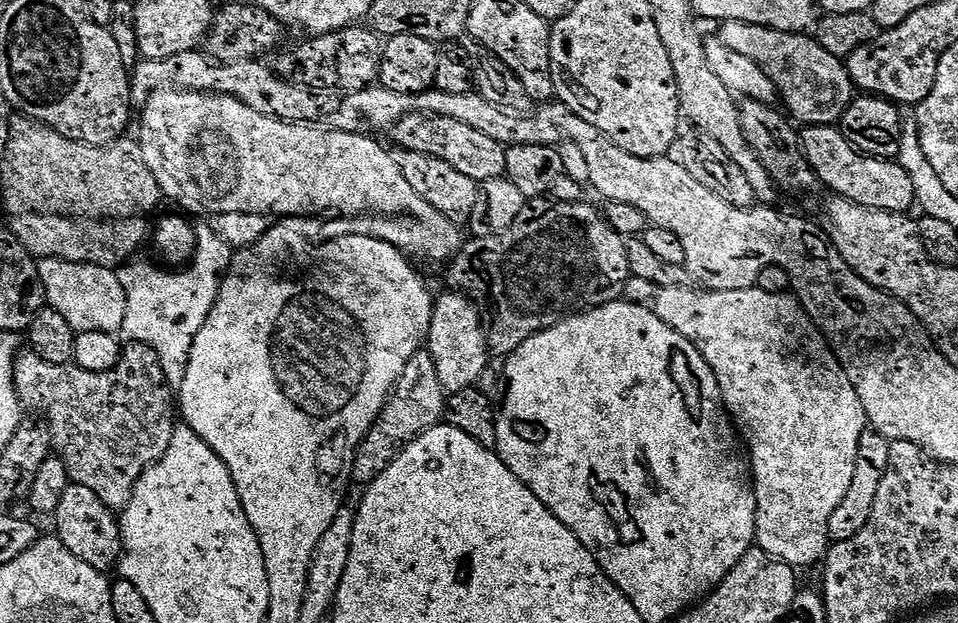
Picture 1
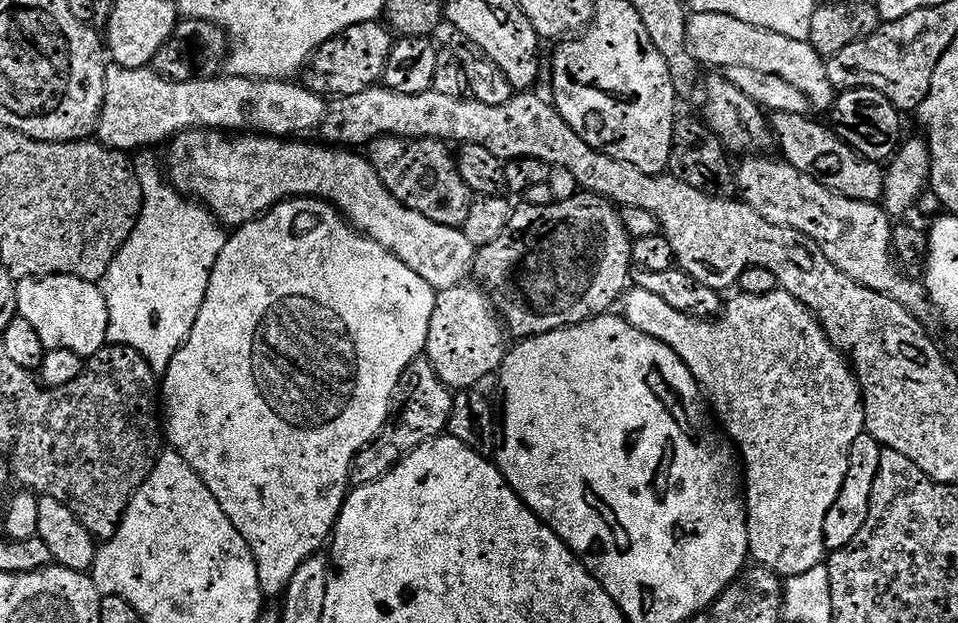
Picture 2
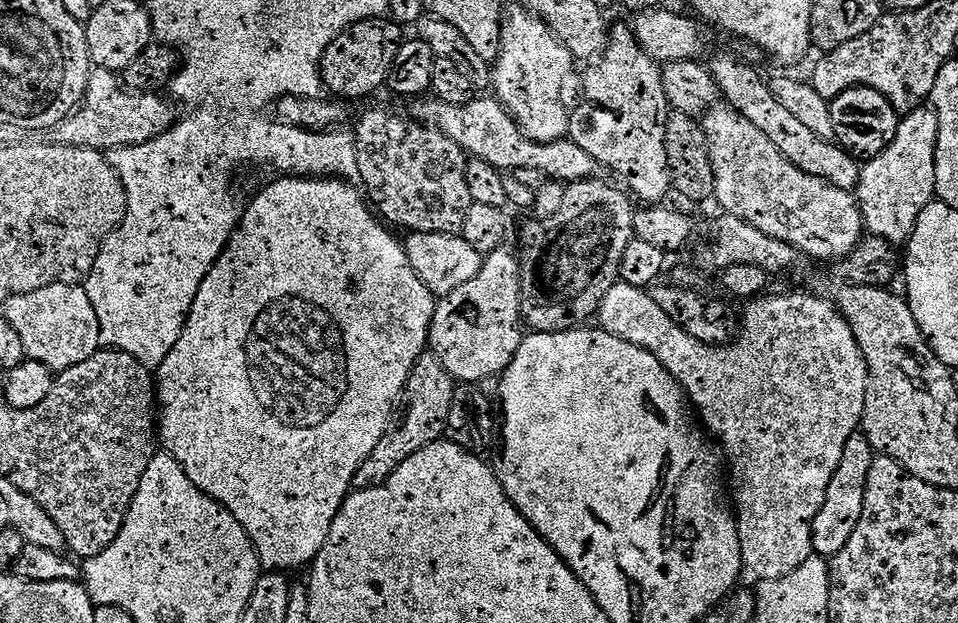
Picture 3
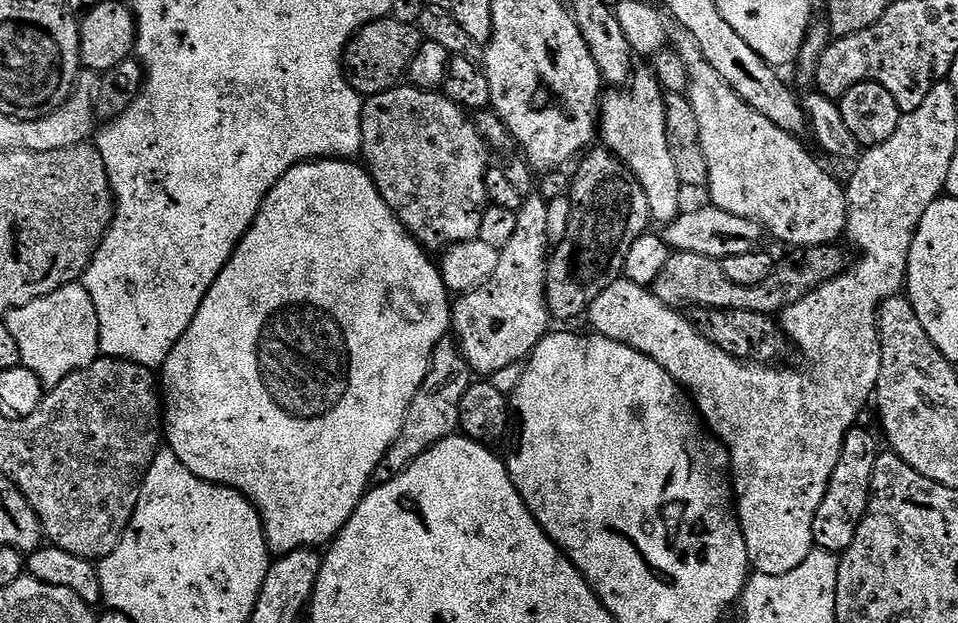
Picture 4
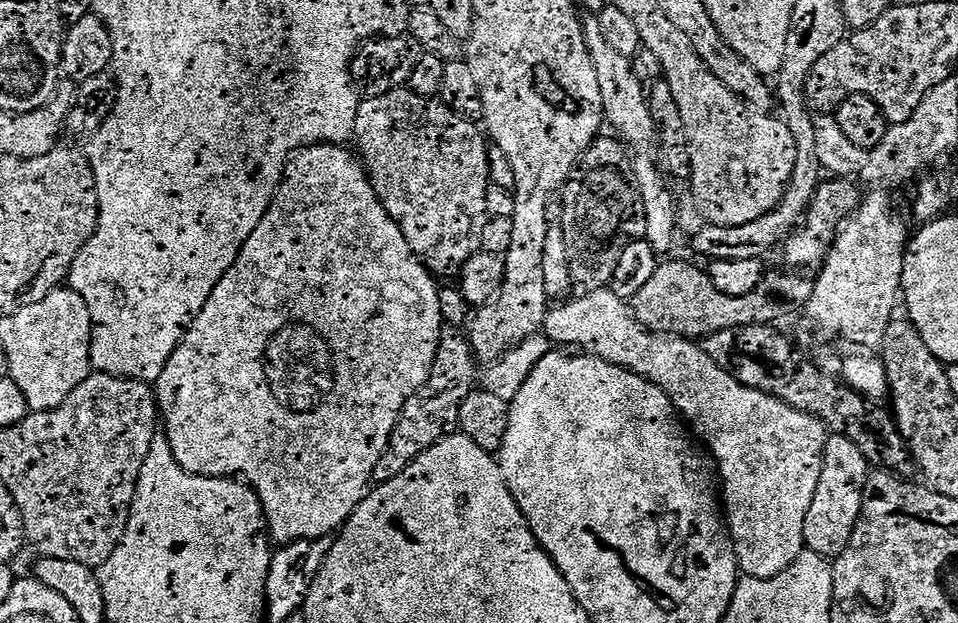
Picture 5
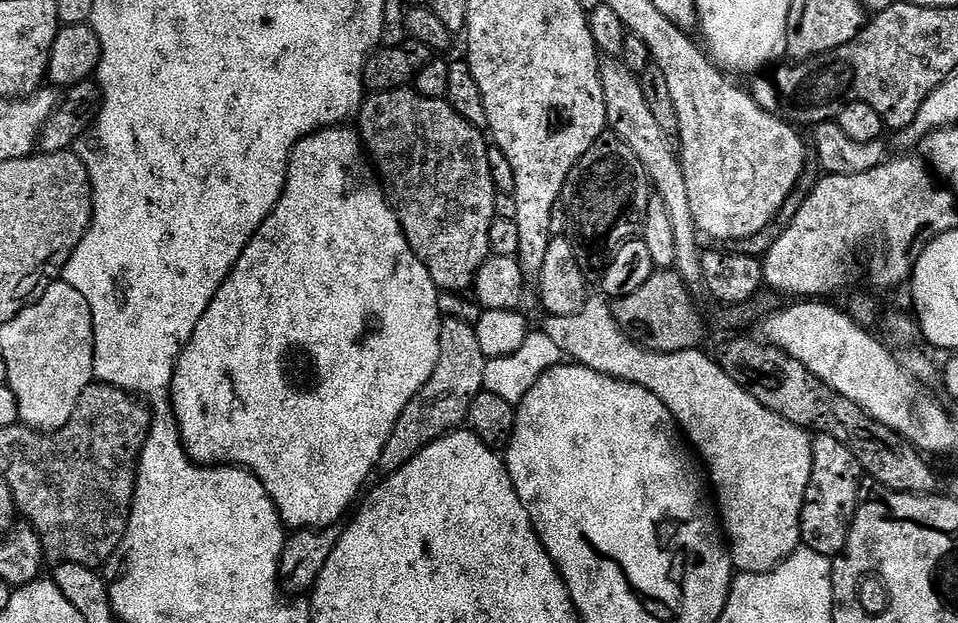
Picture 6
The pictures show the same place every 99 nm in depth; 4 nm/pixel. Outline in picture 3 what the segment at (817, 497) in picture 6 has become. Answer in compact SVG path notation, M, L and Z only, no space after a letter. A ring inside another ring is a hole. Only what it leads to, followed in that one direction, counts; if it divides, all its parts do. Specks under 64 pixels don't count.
M853 438L846 442L842 462L838 462L838 470L834 478L830 478L822 510L818 510L812 520L812 550L815 555L825 558L836 556L846 546L846 542L850 542L850 534L858 530L873 455L872 443L867 438Z

